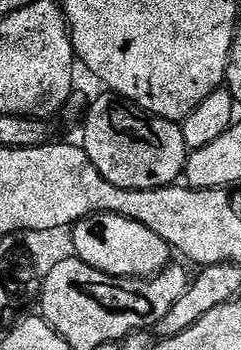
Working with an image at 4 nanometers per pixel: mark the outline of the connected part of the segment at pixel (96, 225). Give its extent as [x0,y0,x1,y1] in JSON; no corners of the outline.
[72,215,172,279]

